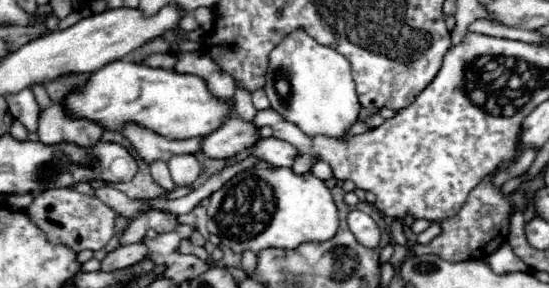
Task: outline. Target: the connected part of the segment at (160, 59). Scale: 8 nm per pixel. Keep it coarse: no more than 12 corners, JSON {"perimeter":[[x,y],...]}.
{"perimeter":[[151,53],[141,63],[149,67],[173,69],[173,53]]}

